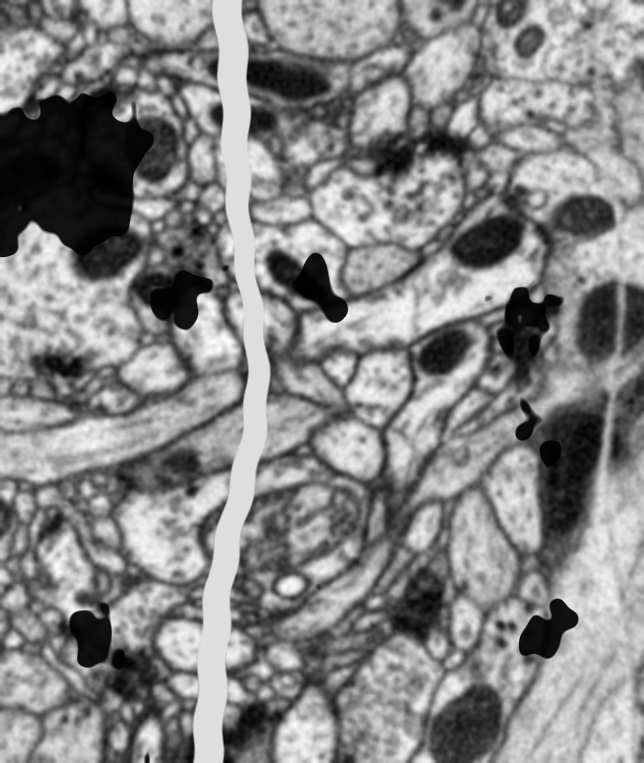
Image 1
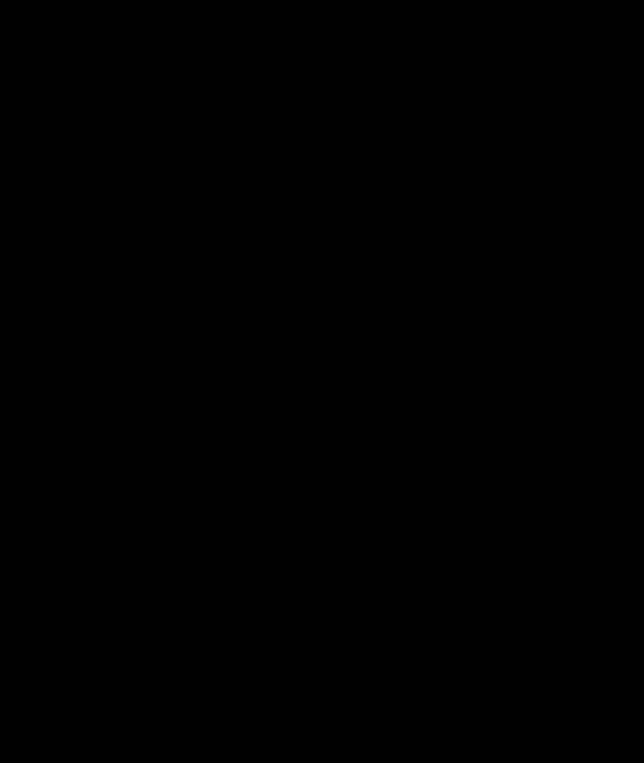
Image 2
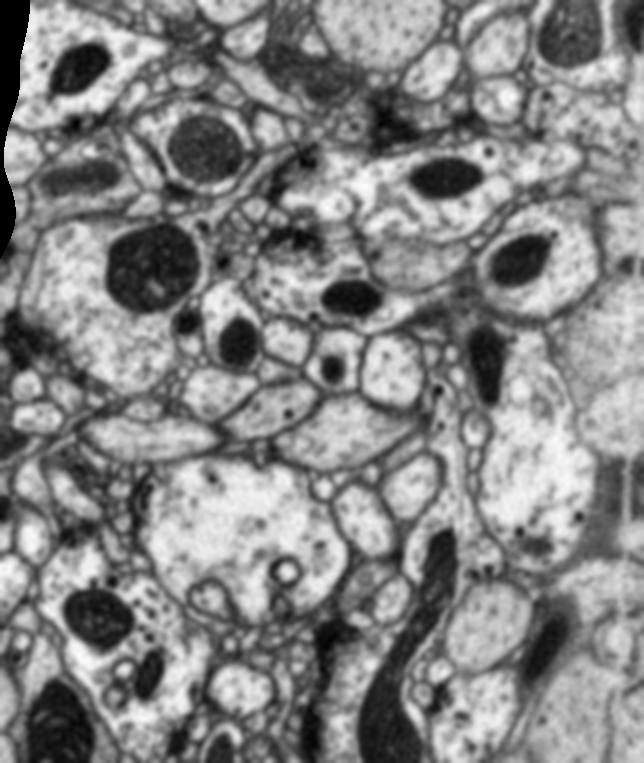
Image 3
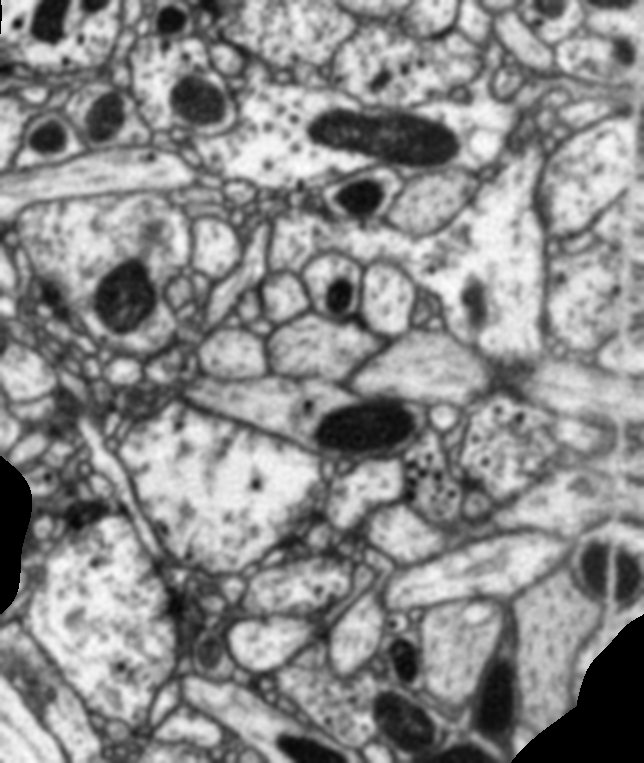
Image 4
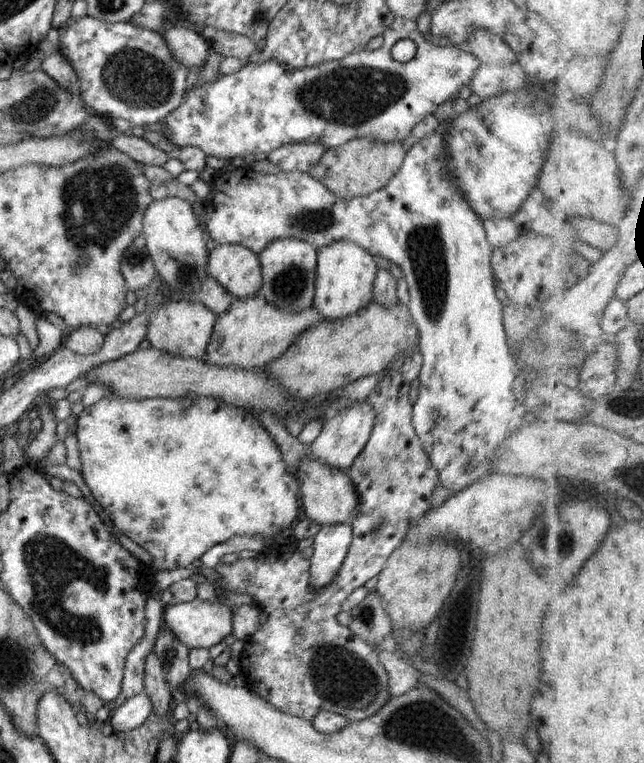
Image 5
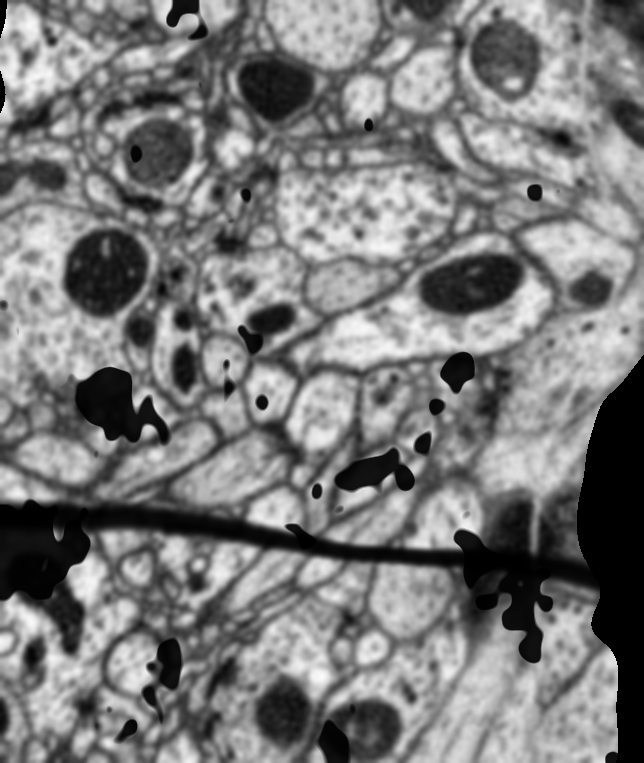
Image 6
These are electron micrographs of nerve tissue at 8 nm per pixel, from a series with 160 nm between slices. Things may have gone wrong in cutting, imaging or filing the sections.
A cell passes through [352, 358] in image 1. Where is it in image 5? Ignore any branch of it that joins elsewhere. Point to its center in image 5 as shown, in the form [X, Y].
[287, 267]

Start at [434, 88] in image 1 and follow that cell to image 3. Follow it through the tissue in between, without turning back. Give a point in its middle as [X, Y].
[497, 49]

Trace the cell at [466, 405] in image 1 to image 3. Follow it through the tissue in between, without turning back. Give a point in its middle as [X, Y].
[407, 492]

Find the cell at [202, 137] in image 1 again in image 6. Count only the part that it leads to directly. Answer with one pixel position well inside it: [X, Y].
[207, 197]

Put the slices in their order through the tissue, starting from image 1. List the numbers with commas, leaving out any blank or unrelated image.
1, 6, 3, 5, 4

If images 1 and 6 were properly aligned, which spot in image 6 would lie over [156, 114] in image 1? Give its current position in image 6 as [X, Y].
[172, 128]

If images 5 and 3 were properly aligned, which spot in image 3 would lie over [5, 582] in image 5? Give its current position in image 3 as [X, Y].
[51, 648]

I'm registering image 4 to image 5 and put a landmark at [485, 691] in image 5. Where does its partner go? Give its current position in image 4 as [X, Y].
[529, 724]

